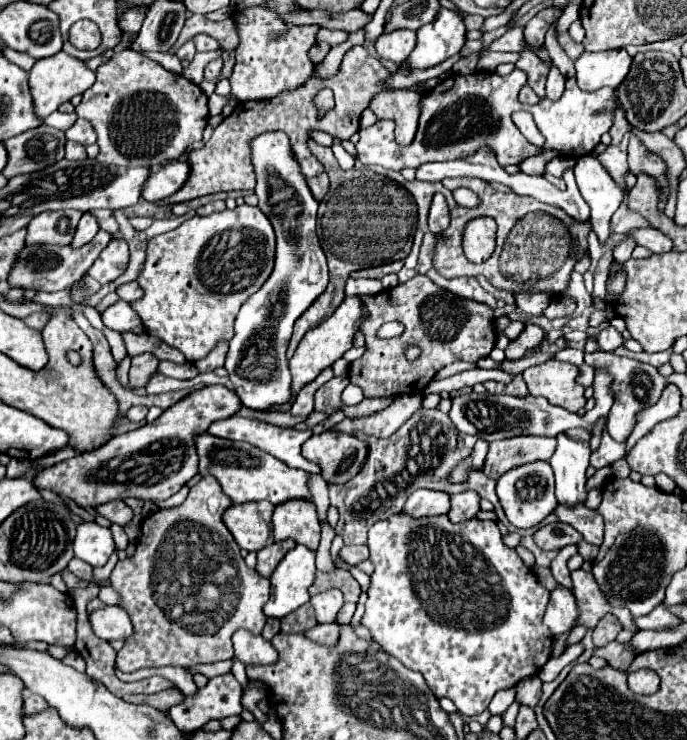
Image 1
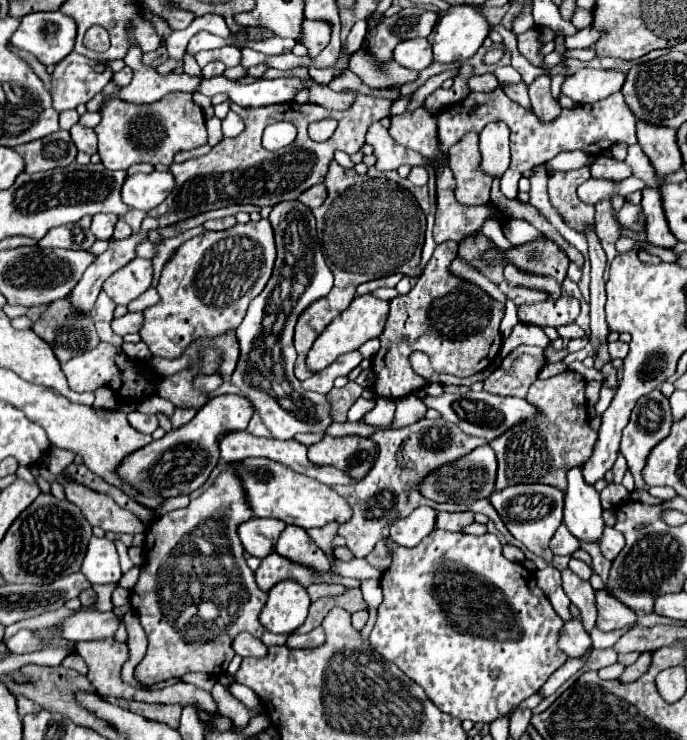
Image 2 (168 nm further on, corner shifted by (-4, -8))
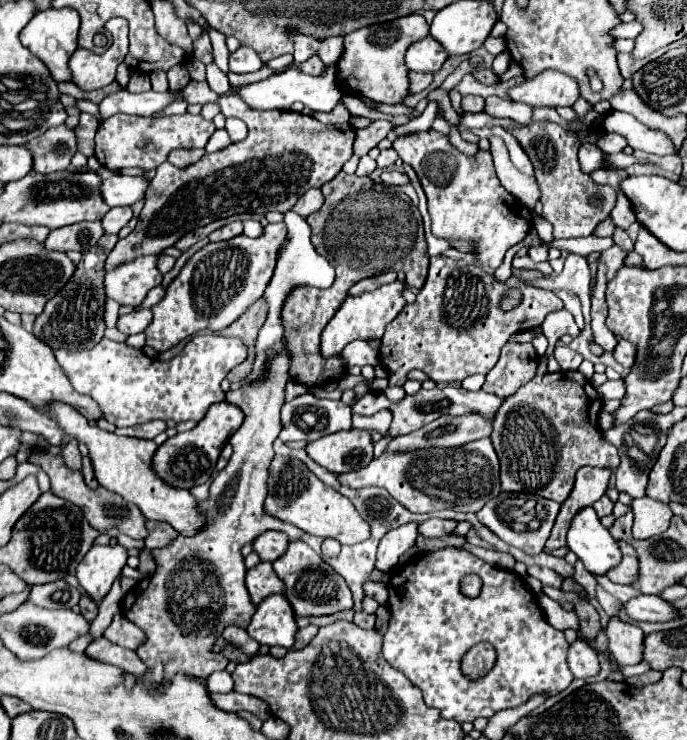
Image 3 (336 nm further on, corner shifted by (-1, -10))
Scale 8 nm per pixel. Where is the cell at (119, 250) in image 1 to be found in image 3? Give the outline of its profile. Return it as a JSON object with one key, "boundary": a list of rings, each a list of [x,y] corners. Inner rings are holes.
{"boundary":[[[141,256],[111,270],[105,276],[105,296],[125,306],[139,306],[147,292],[163,280],[155,260],[155,256]]]}

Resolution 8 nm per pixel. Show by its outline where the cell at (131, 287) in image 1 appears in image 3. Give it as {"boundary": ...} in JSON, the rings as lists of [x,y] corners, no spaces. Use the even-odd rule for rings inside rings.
{"boundary":[[[157,286],[155,290],[151,290],[149,294],[147,294],[147,298],[143,300],[143,304],[139,304],[137,308],[141,310],[141,308],[151,308],[151,306],[155,306],[161,298],[165,296],[165,290],[163,290],[163,286]]]}

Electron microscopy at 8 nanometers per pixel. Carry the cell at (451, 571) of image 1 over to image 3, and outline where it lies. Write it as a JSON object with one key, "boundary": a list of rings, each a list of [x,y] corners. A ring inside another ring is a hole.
{"boundary":[[[447,546],[441,550],[423,552],[415,562],[391,570],[387,590],[387,608],[391,618],[387,632],[383,634],[383,658],[393,668],[403,672],[423,692],[425,704],[437,708],[443,718],[457,722],[473,722],[479,716],[491,718],[499,710],[527,702],[537,692],[549,692],[553,696],[565,690],[573,680],[567,666],[569,644],[565,634],[547,622],[535,594],[531,594],[525,588],[523,578],[511,570],[495,568],[459,546]],[[467,574],[477,574],[483,580],[481,594],[475,598],[461,592],[461,580]],[[479,642],[489,642],[497,652],[497,660],[485,676],[471,680],[463,674],[461,660],[465,652]]]}

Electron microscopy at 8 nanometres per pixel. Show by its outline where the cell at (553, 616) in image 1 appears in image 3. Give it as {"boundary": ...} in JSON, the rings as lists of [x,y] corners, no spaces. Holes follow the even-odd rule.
{"boundary":[[[577,638],[567,650],[567,662],[575,678],[589,678],[599,672],[597,652],[583,638]]]}

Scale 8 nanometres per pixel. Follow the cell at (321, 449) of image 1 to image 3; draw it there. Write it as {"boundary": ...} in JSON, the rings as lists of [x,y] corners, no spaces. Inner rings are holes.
{"boundary":[[[365,430],[337,432],[309,442],[307,454],[333,474],[353,472],[373,460],[373,440]]]}

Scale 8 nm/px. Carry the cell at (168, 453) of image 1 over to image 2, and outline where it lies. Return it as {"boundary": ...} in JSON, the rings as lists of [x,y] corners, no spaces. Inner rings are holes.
{"boundary":[[[238,394],[216,396],[208,400],[208,404],[194,416],[192,422],[188,422],[178,430],[168,432],[164,438],[154,440],[152,444],[130,454],[122,462],[118,472],[130,486],[140,490],[142,494],[162,498],[190,494],[208,480],[210,472],[220,462],[218,442],[222,440],[222,436],[226,436],[232,430],[246,430],[252,414],[254,410],[248,398],[242,398]]]}

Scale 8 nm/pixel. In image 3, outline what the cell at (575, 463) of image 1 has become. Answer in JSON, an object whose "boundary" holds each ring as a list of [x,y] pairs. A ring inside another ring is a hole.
{"boundary":[[[587,506],[573,516],[567,532],[567,546],[583,560],[591,574],[605,574],[621,560],[617,542],[599,522],[593,506]]]}

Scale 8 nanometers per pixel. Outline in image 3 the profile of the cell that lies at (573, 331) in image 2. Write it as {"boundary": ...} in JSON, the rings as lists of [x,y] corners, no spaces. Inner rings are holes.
{"boundary":[[[567,310],[551,312],[551,314],[545,318],[545,322],[541,324],[541,328],[543,328],[543,334],[545,334],[547,340],[549,340],[549,345],[545,352],[545,356],[548,358],[547,370],[549,373],[559,372],[561,368],[553,355],[557,340],[559,340],[563,334],[569,334],[569,336],[577,338],[577,336],[581,334],[581,330],[577,328],[573,316],[571,316]]]}

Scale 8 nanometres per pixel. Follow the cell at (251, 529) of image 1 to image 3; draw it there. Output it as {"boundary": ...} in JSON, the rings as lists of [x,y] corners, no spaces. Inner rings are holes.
{"boundary":[[[267,530],[263,532],[261,536],[257,536],[253,540],[253,550],[259,554],[261,560],[267,560],[267,562],[273,562],[277,560],[285,548],[287,548],[287,534],[285,532],[277,532],[277,530]]]}

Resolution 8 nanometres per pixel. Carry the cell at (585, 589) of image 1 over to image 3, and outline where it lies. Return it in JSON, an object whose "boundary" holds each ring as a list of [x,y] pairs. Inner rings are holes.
{"boundary":[[[617,616],[609,618],[605,628],[609,640],[609,652],[617,664],[637,664],[643,660],[643,630],[629,622],[623,622]]]}

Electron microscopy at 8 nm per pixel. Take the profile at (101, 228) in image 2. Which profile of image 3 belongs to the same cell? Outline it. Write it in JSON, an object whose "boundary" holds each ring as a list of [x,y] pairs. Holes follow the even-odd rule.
{"boundary":[[[111,208],[101,220],[103,230],[107,234],[117,234],[131,220],[131,216],[133,216],[131,208]]]}

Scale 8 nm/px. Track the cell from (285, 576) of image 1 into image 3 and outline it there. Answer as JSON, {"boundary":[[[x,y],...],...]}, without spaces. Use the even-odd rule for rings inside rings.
{"boundary":[[[271,594],[259,606],[247,626],[247,634],[259,644],[293,648],[297,618],[285,594]]]}

